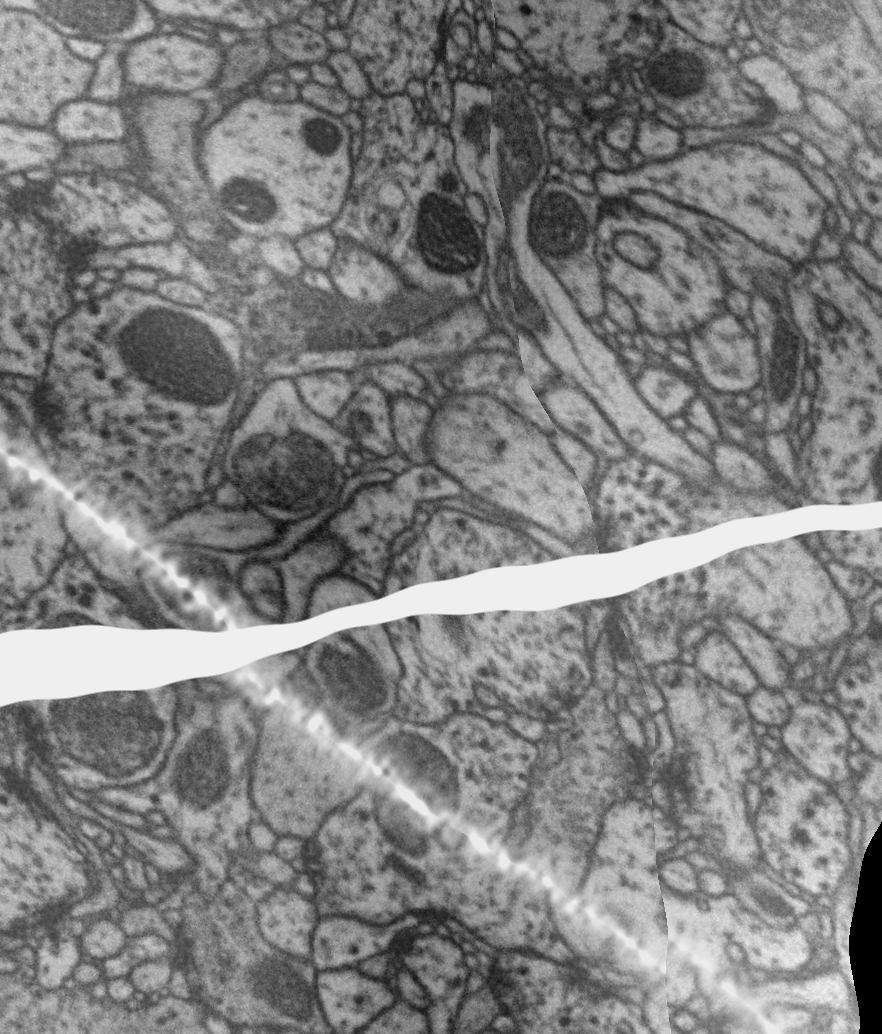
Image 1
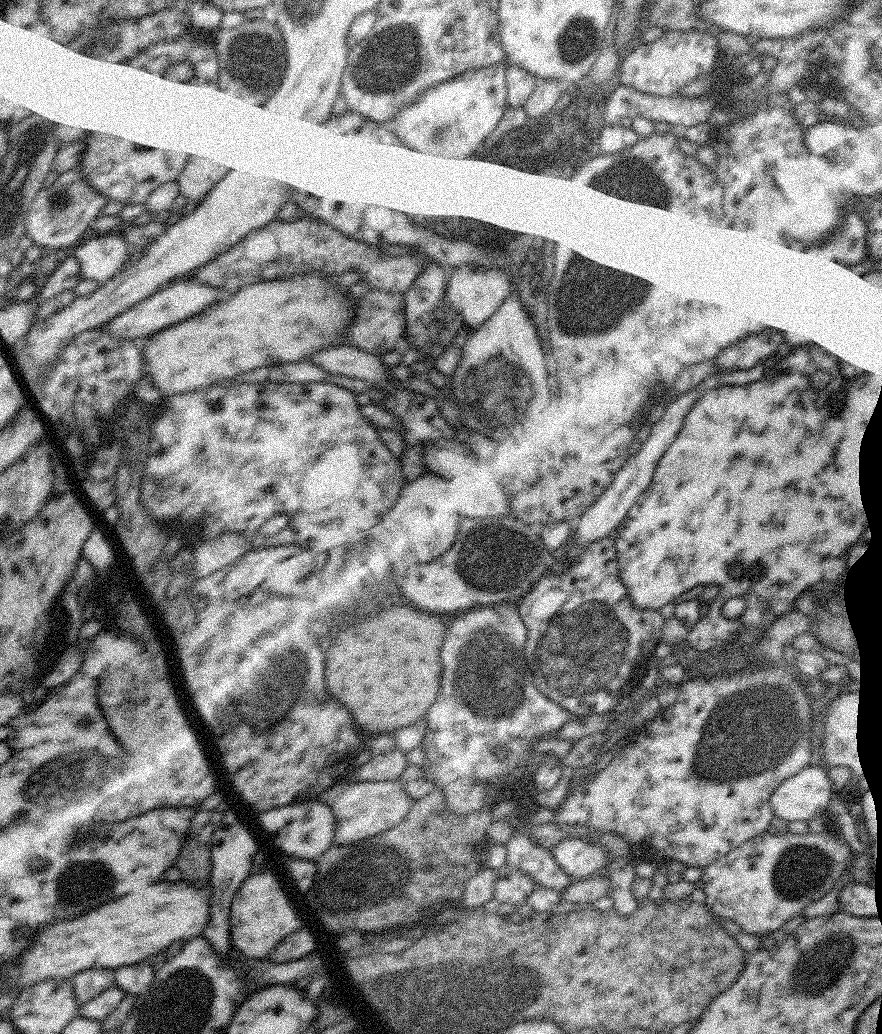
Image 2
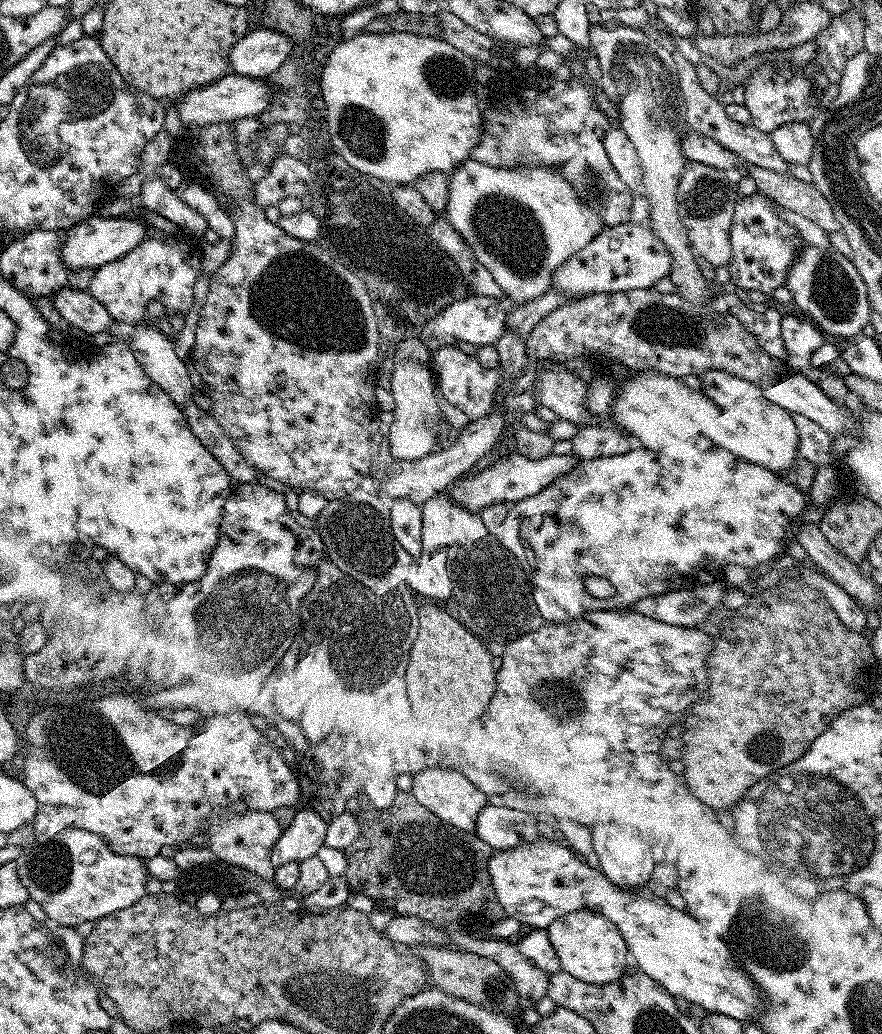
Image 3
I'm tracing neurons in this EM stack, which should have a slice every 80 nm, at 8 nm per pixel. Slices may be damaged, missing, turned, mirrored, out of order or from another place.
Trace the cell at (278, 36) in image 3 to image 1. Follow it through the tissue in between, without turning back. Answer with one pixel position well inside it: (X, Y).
(87, 122)

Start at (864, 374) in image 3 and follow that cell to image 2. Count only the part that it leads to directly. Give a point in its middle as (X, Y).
(63, 279)

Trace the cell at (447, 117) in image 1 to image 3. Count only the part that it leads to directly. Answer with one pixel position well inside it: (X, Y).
(572, 16)

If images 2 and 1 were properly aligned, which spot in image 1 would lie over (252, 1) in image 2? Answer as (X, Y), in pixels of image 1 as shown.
(568, 164)

